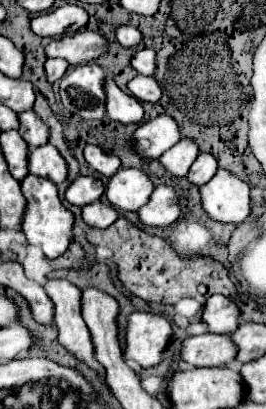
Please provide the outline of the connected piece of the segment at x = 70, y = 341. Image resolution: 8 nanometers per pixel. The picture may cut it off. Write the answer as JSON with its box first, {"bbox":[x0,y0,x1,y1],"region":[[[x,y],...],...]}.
{"bbox":[44,279,104,379],"region":[[[46,279],[44,289],[54,303],[54,323],[60,331],[58,341],[80,361],[94,367],[104,379],[104,369],[98,367],[98,361],[94,359],[94,345],[88,327],[80,315],[82,291],[66,279]]]}

